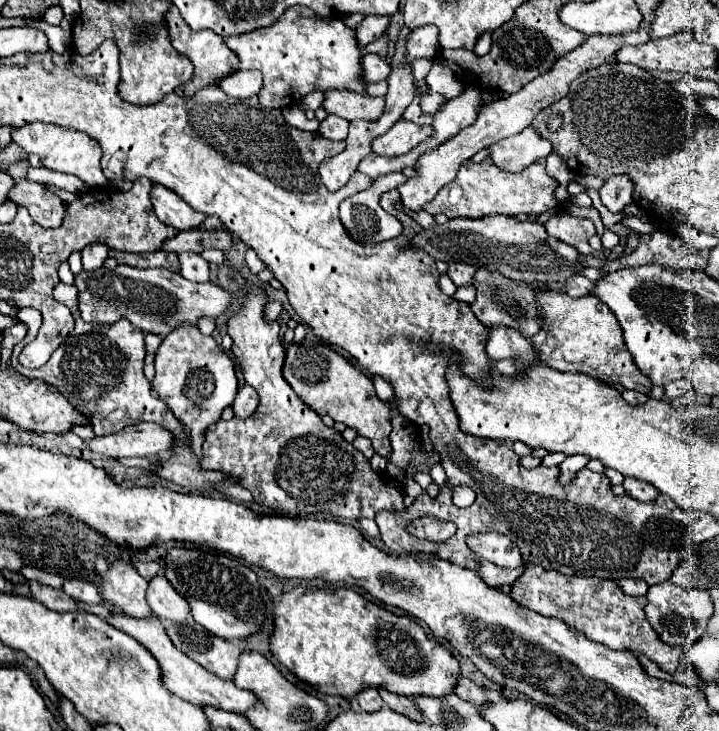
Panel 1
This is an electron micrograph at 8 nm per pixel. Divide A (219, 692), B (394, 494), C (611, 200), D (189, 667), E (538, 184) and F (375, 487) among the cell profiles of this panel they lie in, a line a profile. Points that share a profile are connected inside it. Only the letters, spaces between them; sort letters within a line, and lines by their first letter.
A D
B F
C
E

